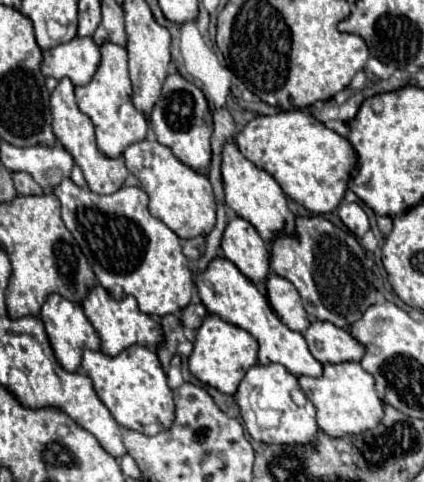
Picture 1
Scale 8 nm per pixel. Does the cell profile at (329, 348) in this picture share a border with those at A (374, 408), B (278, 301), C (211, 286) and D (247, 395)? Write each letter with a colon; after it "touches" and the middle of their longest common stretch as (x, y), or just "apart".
A: touches (341, 362)
B: touches (307, 327)
C: touches (311, 352)
D: apart

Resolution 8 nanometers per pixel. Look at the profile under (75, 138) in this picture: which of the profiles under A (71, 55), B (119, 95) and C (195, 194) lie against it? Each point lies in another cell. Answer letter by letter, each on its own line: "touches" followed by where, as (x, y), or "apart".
A: touches (69, 80)
B: touches (93, 128)
C: touches (125, 165)

